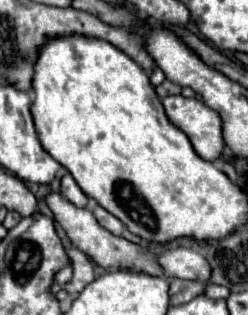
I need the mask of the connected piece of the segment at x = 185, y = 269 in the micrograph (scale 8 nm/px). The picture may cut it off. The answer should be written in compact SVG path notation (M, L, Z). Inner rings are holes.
M172 248L158 256L158 264L166 278L208 280L208 260L204 260L200 250Z

